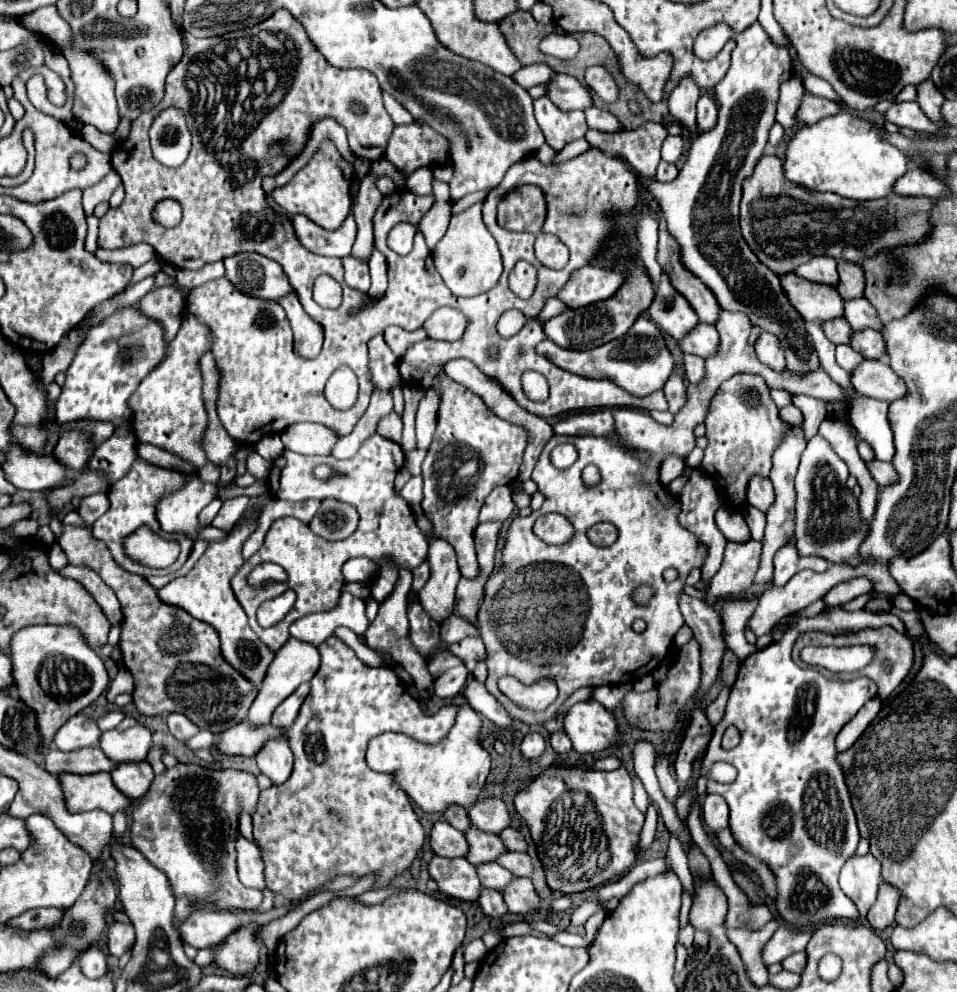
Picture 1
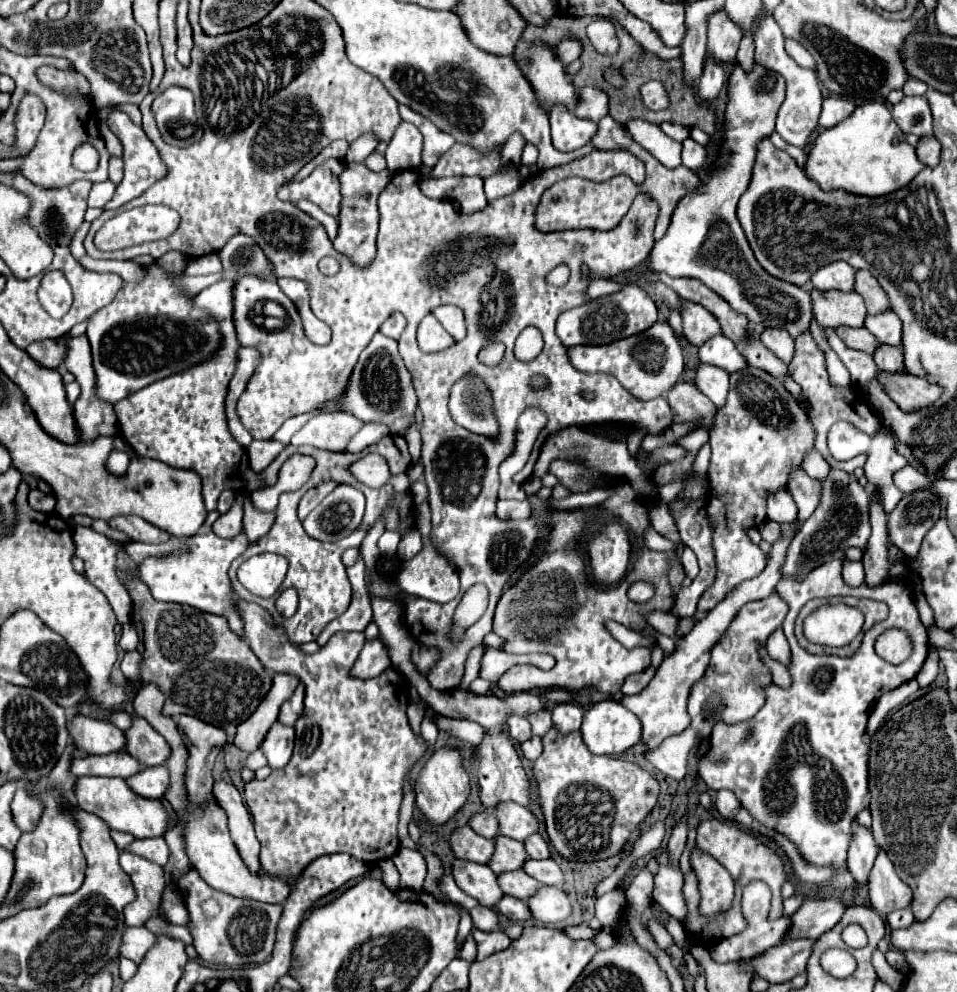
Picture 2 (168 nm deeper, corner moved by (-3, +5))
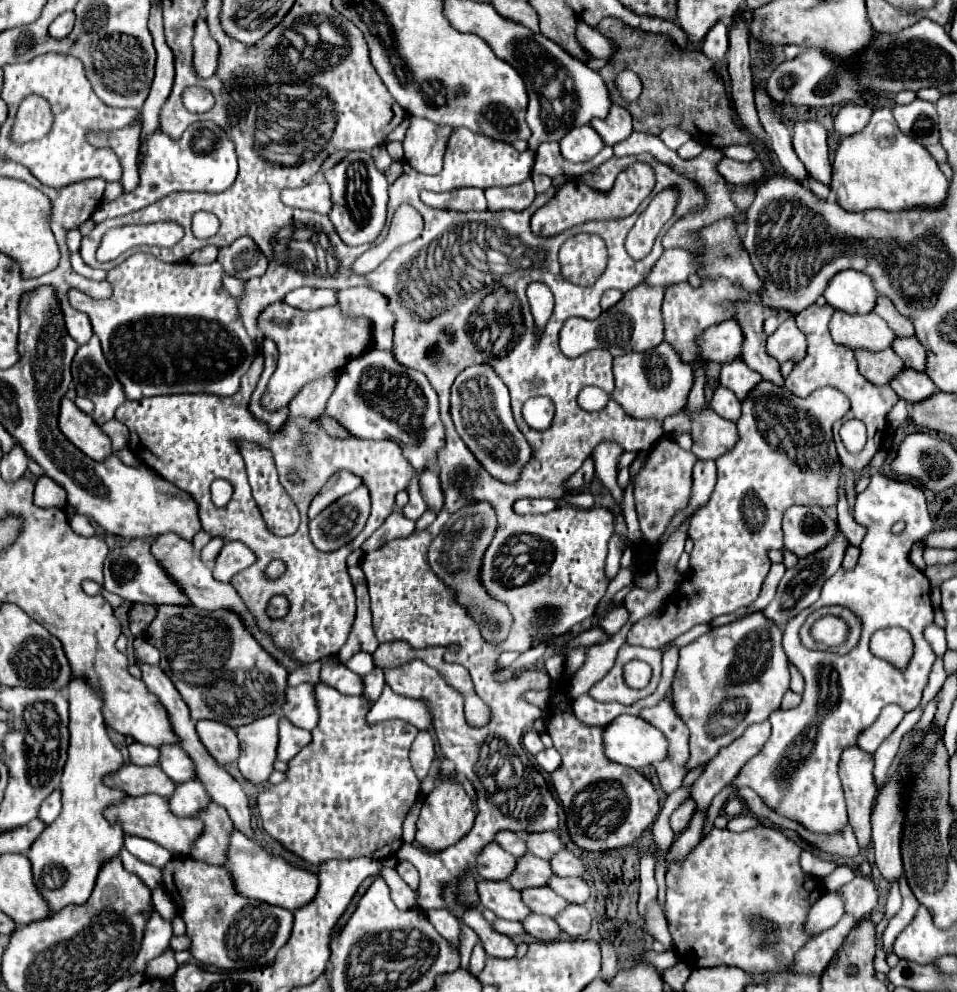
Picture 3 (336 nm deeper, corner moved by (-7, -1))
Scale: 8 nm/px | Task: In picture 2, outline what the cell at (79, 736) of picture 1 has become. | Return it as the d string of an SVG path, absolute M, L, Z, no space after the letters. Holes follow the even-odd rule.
M85 715L69 719L69 733L77 749L87 751L89 755L105 755L115 751L125 751L127 737L121 729L111 723L97 721Z

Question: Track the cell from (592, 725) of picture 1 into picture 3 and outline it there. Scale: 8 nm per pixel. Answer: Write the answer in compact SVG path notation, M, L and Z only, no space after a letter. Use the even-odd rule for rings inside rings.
M619 715L611 723L607 723L603 729L603 749L605 749L607 759L627 765L627 767L633 767L633 769L639 769L639 767L645 767L645 765L665 759L667 739L663 737L661 731L657 731L645 719L635 717L635 715Z

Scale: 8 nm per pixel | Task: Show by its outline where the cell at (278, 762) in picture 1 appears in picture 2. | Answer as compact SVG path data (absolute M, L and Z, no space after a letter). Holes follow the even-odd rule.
M279 721L269 729L261 749L269 759L271 769L281 769L283 765L287 765L293 751L293 739L295 739L295 729Z

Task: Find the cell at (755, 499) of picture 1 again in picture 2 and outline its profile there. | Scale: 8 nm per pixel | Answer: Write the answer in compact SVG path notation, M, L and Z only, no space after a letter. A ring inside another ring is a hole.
M775 493L767 501L767 517L775 523L797 523L797 505L789 493Z

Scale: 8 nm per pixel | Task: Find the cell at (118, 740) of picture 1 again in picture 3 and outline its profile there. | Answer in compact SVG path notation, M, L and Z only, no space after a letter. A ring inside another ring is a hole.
M179 745L159 747L159 751L161 751L159 767L163 769L163 773L169 779L173 779L175 783L183 783L183 781L193 779L193 763Z

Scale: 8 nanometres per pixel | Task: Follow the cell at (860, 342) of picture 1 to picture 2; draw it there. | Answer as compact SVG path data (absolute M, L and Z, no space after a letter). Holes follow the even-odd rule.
M883 345L883 349L879 349L879 353L875 353L873 359L875 359L875 365L881 373L907 373L901 347Z

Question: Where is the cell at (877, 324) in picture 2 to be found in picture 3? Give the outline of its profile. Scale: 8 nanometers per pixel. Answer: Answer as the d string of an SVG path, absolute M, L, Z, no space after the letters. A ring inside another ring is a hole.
M895 337L891 349L903 359L903 363L907 363L907 367L915 371L925 369L925 349L915 337Z

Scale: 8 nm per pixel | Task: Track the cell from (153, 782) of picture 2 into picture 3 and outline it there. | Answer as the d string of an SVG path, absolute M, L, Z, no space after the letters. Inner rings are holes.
M187 781L187 783L177 783L175 795L167 799L171 811L177 817L193 817L197 815L199 809L203 809L209 803L209 795L205 793L203 785L197 781Z

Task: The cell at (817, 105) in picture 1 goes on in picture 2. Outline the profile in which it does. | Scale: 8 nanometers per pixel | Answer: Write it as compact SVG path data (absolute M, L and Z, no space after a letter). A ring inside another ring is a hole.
M827 97L823 101L823 111L819 117L819 125L823 127L833 127L837 123L841 123L843 119L847 119L853 111L855 111L855 103L845 99L845 97Z

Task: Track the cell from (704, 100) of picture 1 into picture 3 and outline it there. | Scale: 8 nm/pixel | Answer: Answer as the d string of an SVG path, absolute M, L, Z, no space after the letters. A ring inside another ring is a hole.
M719 21L703 39L701 51L713 61L713 65L723 65L727 61L727 27L723 21Z

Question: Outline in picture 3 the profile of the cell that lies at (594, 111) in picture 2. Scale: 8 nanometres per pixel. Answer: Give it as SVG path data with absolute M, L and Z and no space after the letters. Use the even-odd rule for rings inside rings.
M615 103L611 105L607 119L593 119L591 127L601 135L605 145L615 145L615 143L627 139L633 131L629 111L625 107L615 105Z

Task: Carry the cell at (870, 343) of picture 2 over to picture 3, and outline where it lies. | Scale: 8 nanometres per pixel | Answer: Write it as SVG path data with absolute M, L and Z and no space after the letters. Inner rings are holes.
M855 351L855 359L859 363L859 371L875 385L885 385L891 377L901 371L903 361L891 351Z

